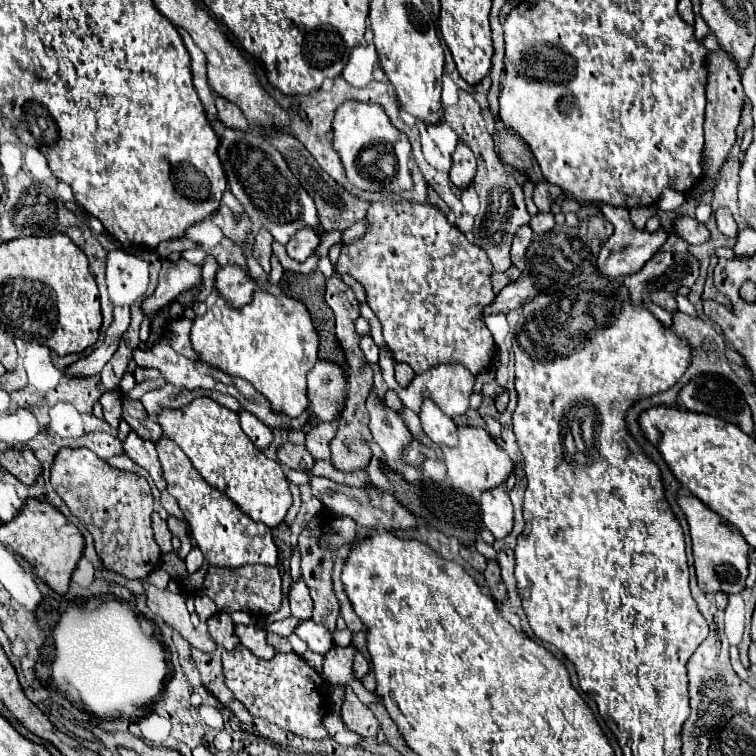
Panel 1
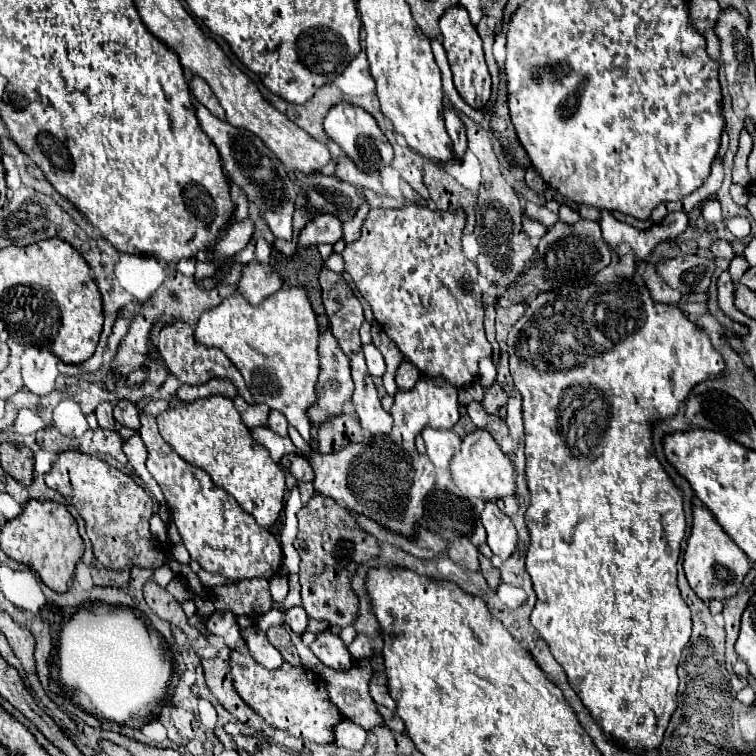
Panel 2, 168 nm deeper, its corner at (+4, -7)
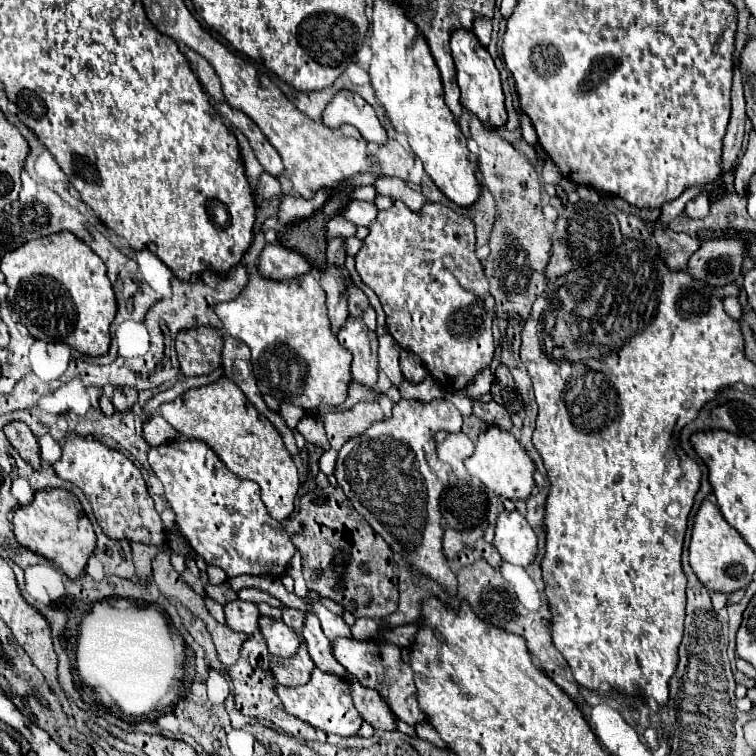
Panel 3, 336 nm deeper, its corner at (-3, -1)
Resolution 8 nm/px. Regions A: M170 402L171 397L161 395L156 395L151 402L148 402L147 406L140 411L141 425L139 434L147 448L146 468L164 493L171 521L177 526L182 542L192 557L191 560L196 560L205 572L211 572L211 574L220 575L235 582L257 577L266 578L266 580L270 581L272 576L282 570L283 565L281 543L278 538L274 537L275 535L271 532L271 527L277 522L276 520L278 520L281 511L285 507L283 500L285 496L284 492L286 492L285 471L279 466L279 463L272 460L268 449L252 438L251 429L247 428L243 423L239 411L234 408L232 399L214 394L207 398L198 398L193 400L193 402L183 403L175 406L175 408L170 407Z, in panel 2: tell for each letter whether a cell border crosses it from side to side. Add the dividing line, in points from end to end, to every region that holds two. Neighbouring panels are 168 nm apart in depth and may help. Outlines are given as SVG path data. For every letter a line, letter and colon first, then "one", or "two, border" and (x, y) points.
A: two, border (169, 407), (155, 417), (159, 435), (181, 457), (201, 467), (257, 523), (270, 529)

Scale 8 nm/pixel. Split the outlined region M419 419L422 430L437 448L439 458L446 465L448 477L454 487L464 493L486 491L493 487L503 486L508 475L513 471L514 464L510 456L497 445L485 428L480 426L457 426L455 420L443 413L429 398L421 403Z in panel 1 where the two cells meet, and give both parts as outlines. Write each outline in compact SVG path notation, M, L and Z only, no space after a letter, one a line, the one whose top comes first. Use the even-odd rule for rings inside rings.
M427 398L421 403L419 419L422 430L431 439L435 448L444 445L450 447L458 445L459 439L455 420L443 413L433 400Z
M457 426L457 435L457 446L444 445L437 448L439 458L446 465L448 477L454 483L454 487L464 493L472 493L476 489L486 491L503 486L513 471L514 464L510 456L497 445L497 441L480 426Z

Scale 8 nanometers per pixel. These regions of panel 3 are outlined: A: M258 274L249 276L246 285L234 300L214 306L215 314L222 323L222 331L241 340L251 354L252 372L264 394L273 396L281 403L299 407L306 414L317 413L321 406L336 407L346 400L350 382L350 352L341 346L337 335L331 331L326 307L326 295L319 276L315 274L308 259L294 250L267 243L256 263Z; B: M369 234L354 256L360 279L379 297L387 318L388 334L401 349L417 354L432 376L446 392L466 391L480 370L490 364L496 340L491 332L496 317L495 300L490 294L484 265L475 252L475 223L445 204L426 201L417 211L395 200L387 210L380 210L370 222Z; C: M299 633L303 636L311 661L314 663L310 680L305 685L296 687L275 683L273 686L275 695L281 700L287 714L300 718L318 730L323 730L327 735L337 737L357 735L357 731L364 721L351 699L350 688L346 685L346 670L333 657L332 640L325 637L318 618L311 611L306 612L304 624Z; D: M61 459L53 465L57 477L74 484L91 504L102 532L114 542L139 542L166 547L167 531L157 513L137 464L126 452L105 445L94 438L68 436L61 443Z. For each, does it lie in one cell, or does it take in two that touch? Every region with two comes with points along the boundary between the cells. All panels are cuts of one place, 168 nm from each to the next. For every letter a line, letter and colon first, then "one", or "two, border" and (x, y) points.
A: two, border (313, 272), (308, 271), (282, 281), (264, 279), (257, 274)
B: one
C: two, border (314, 667), (319, 667), (327, 673), (344, 677)
D: one

